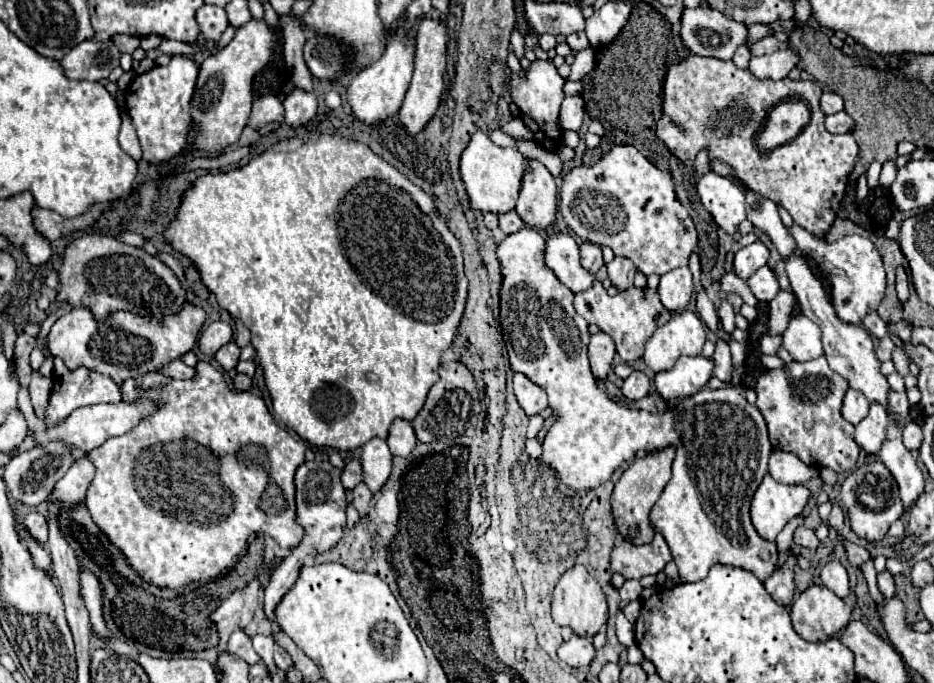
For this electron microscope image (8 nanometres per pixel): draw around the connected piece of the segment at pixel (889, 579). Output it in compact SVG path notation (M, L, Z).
M880 572L877 574L877 586L886 598L891 598L896 594L896 582L890 572Z

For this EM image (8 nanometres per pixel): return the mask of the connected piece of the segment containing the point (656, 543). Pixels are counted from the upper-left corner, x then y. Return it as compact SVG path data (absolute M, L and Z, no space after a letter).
M660 534L648 546L634 546L630 542L622 542L612 552L612 570L620 572L624 578L644 578L648 574L658 574L672 560L670 548Z

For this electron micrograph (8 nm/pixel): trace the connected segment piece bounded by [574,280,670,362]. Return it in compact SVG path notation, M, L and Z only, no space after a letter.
M598 280L592 284L590 290L574 294L574 308L580 316L586 318L588 324L596 324L602 332L612 336L612 340L616 344L616 352L620 354L620 358L624 362L634 362L634 360L642 358L644 344L648 342L648 338L654 334L654 330L658 326L662 326L670 320L670 312L664 310L656 290L630 288L626 292L618 292L616 296L608 296L608 292L604 290L604 286Z

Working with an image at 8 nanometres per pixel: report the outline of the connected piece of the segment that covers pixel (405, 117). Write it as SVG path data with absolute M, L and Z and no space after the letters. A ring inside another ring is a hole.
M426 16L416 34L414 76L406 92L404 104L398 112L400 124L410 134L420 134L426 128L426 124L432 120L432 116L436 114L442 100L442 92L444 92L444 72L446 72L446 28L444 28L444 22Z

